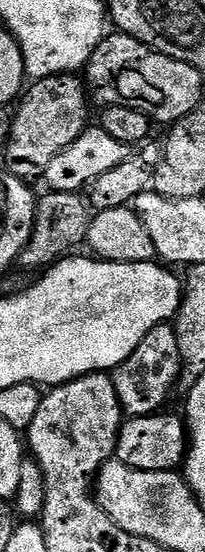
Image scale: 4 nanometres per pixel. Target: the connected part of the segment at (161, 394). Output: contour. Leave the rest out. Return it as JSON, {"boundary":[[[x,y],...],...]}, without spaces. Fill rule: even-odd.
{"boundary":[[[172,325],[151,328],[151,332],[147,332],[147,336],[139,340],[139,348],[135,348],[135,352],[131,352],[131,356],[127,356],[123,364],[111,371],[122,411],[130,418],[142,418],[164,411],[165,401],[168,400],[173,385],[178,385],[182,369],[179,342]]]}

